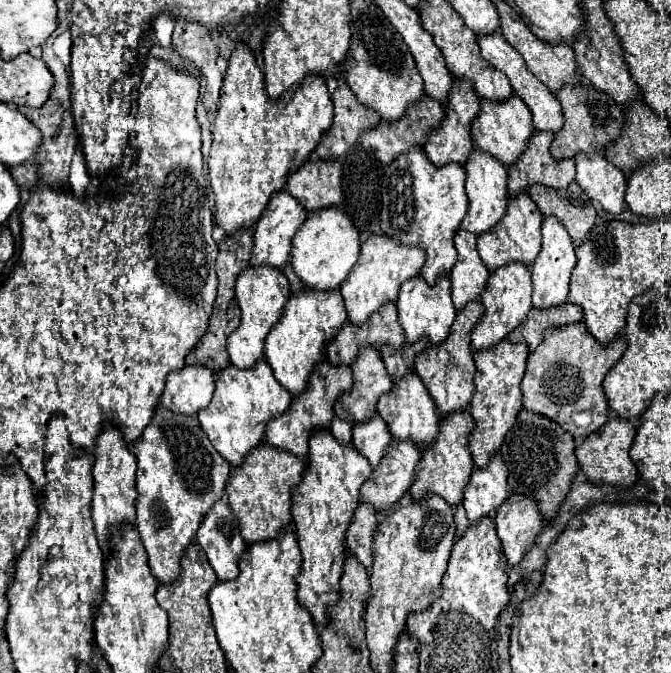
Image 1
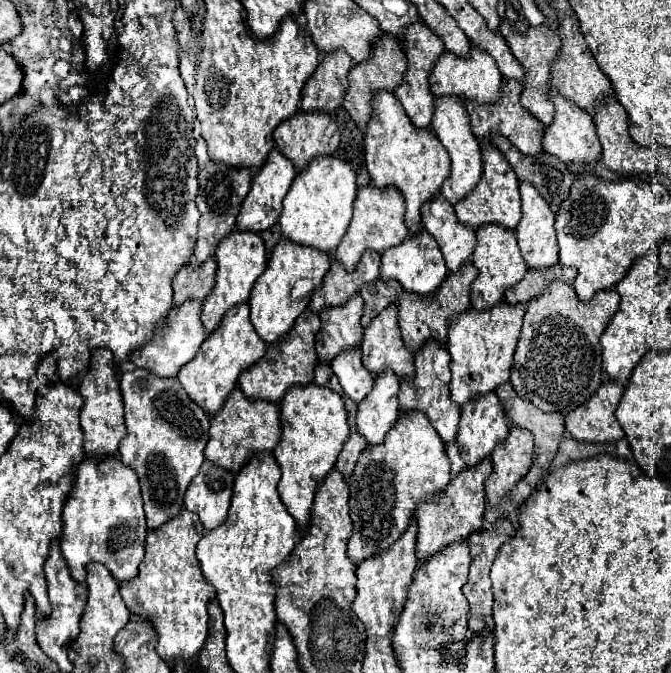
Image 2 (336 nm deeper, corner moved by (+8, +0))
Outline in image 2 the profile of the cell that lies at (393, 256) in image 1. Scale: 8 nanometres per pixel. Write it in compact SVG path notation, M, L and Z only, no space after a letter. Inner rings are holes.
M366 185L358 189L356 201L354 201L354 217L350 221L350 227L346 231L346 235L342 237L338 249L336 249L336 257L338 261L346 267L346 271L354 271L354 267L358 265L362 253L366 249L374 249L378 253L382 253L384 249L402 243L408 237L408 227L404 223L404 197L396 187L376 187L376 185Z

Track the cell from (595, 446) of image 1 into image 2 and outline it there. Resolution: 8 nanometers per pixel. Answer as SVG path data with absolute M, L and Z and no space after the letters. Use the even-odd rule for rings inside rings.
M604 381L598 391L582 405L566 415L566 431L578 441L618 441L624 431L614 417L614 411L622 397L622 385L618 381Z

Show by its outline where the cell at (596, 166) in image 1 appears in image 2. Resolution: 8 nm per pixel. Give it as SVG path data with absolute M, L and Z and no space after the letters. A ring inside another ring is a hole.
M554 87L548 89L548 97L556 107L554 119L548 125L548 129L544 131L542 137L542 147L544 151L556 155L562 163L584 163L584 165L592 165L594 161L600 159L602 149L600 149L600 141L594 133L594 123L592 123L592 115L588 111L582 111L576 103L564 99Z

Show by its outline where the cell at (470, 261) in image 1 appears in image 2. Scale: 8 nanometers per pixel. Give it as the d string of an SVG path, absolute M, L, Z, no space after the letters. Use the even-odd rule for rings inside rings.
M434 195L422 205L422 227L436 239L450 271L458 271L468 263L476 245L476 231L462 225L454 207L442 197Z

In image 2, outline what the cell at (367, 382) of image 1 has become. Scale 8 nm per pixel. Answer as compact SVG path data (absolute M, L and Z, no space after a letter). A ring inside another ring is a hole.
M356 293L342 307L322 309L320 315L320 333L318 333L318 357L322 363L330 363L344 349L356 347L362 343L362 317L364 301Z

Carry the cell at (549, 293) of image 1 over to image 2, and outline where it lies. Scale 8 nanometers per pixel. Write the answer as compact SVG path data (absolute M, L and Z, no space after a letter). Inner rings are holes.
M522 181L522 219L516 227L518 247L524 261L532 269L544 269L558 263L558 245L554 231L554 213L550 205L536 193L536 189Z

